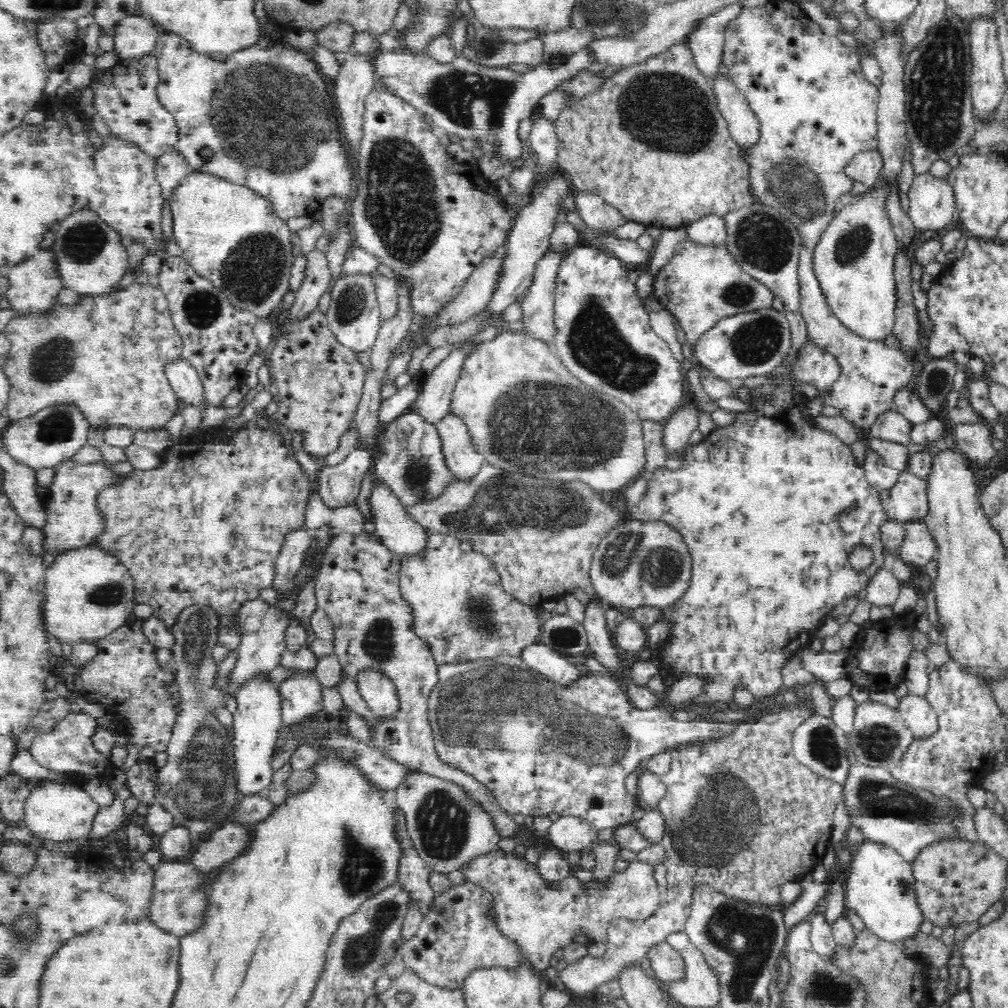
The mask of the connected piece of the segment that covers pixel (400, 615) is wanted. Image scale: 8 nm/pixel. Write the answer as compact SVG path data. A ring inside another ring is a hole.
M340 533L336 534L327 544L327 548L319 564L316 576L316 598L318 608L324 610L333 626L334 655L341 665L341 677L354 679L358 682L360 674L376 671L392 682L396 687L399 696L400 709L398 716L392 720L378 721L376 725L368 725L366 719L353 711L350 711L347 728L349 735L356 740L374 746L380 753L390 756L394 761L406 766L409 770L420 771L431 774L431 776L441 780L456 784L464 793L468 795L491 820L494 830L500 839L512 838L520 840L526 846L537 844L537 848L542 846L542 851L547 844L536 839L532 835L531 829L526 825L516 824L512 815L500 808L494 793L492 793L482 782L476 780L469 774L463 773L457 768L442 762L436 754L433 745L433 736L429 727L429 694L438 683L438 666L429 654L428 646L411 631L411 610L401 599L399 587L400 568L403 559L394 554L378 539L366 534Z

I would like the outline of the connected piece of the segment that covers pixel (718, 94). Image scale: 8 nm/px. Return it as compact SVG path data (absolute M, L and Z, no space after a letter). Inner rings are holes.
M719 75L713 83L717 109L727 122L733 143L743 152L760 142L760 121L750 108L746 97L729 77Z

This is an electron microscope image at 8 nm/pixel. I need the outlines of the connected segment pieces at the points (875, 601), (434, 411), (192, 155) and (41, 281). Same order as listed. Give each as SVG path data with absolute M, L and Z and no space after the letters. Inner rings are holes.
M883 567L876 571L867 582L866 599L874 609L882 609L896 602L904 584L894 577L892 571Z
M465 343L462 348L450 352L448 358L440 362L426 378L422 392L412 404L412 409L426 424L436 426L449 414L448 405L452 387L458 378L464 354L472 346L474 343Z
M163 31L156 39L153 53L156 55L159 64L159 81L156 85L156 92L160 101L164 103L164 107L176 119L179 130L176 150L183 154L186 163L188 163L192 171L210 174L234 185L254 191L256 195L268 202L268 205L274 211L274 215L284 220L300 216L314 216L317 211L321 210L324 201L328 197L338 196L349 204L352 190L356 190L355 180L352 179L352 170L354 170L355 166L347 158L345 148L341 145L341 135L338 132L338 120L334 102L325 87L326 84L321 77L321 72L318 71L318 65L316 65L312 57L307 56L302 50L294 50L290 45L274 43L266 49L252 45L250 48L236 51L226 57L224 61L214 60L210 56L196 52L185 38L172 32ZM202 148L210 148L212 150L212 156L206 162L198 153Z
M50 248L42 249L21 263L11 265L7 279L9 287L4 294L10 301L8 302L10 304L9 310L14 312L16 316L31 314L31 312L43 313L49 310L56 303L56 298L63 288Z

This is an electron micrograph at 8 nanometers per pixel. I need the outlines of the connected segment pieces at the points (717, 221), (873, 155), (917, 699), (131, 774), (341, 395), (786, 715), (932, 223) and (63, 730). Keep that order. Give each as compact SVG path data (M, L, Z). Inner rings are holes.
M704 216L689 225L686 232L688 233L686 240L696 247L720 247L726 242L726 229L722 216Z
M877 150L858 153L848 166L844 166L844 175L852 183L860 182L864 186L871 187L876 184L878 176L883 168L880 153Z
M924 696L902 697L897 711L916 742L930 738L939 729L938 718Z
M138 760L125 770L127 780L126 787L132 797L142 804L152 805L155 802L154 793L156 792L156 767L154 760L151 762Z
M320 311L312 312L311 316L308 318L304 318L302 322L296 322L296 324L289 324L289 322L283 322L282 326L280 326L280 332L276 333L274 337L276 343L273 346L272 354L270 354L270 360L272 365L272 378L274 378L274 384L276 384L276 398L278 398L278 411L273 415L274 420L283 426L285 435L287 435L287 431L290 432L300 432L300 442L302 442L302 450L308 453L310 458L313 458L315 461L320 461L326 458L328 454L334 453L335 450L338 450L340 444L340 438L342 438L342 434L346 430L347 426L352 424L353 414L357 409L357 402L360 400L360 395L362 394L362 381L364 378L365 368L366 366L362 364L359 359L358 352L343 346L340 344L336 337L334 337L334 333L330 330L327 317L320 313Z
M798 704L792 706L783 705L779 709L764 713L760 718L735 724L734 729L727 735L722 735L715 742L696 741L693 743L684 743L669 750L672 757L671 767L666 774L660 777L661 782L665 785L665 794L657 802L655 809L661 814L664 823L664 832L660 844L664 846L664 862L661 863L666 866L667 880L667 889L659 902L658 908L650 918L646 918L646 920L643 921L615 921L609 927L606 942L607 949L604 956L597 959L596 957L586 955L573 963L567 964L564 969L558 972L554 980L555 985L562 987L571 994L588 994L594 990L604 989L608 980L619 978L623 970L630 968L630 966L636 966L636 964L639 964L643 959L648 958L647 953L650 948L656 946L659 941L666 940L670 933L683 932L683 928L686 926L688 920L690 920L689 917L692 912L694 890L698 889L701 885L709 886L715 890L721 899L725 899L726 901L733 901L734 903L744 901L746 904L777 907L782 905L782 901L780 900L780 886L784 886L786 882L797 882L801 880L807 873L810 873L822 862L823 856L830 845L829 838L831 837L833 810L840 794L842 794L843 787L840 787L830 779L825 779L822 775L813 774L804 764L800 764L793 754L792 739L794 731L817 714L816 712L807 712L807 710L812 711L812 708L800 708Z
M930 173L915 174L913 182L907 192L910 199L910 209L907 215L913 222L913 226L920 231L929 230L938 234L945 232L954 218L954 212L957 212L953 186L947 182L946 178L940 179Z
M70 713L64 720L56 722L54 730L46 734L40 734L30 744L30 754L34 760L54 772L62 772L64 775L81 774L86 780L98 778L104 782L110 782L114 776L115 767L108 763L109 755L104 755L93 746L92 736L100 727L96 720L86 714Z

